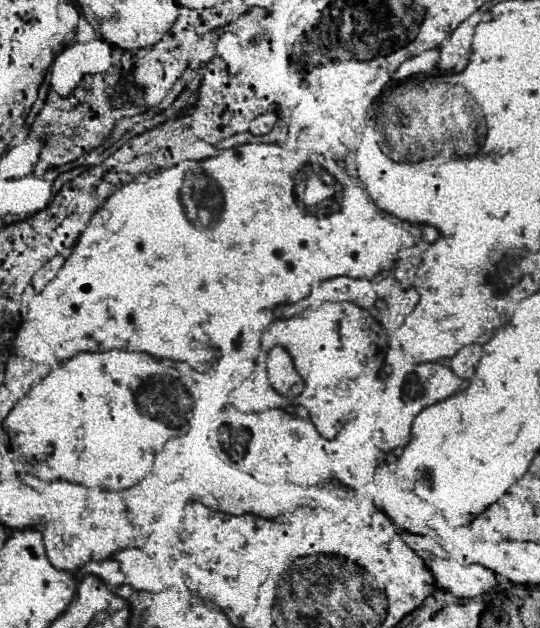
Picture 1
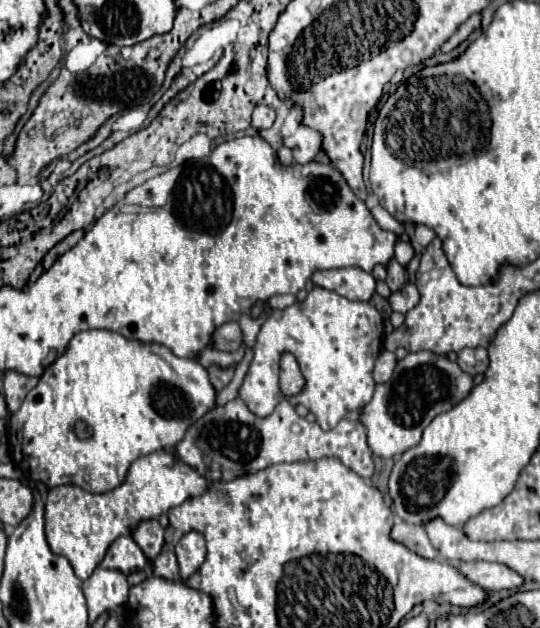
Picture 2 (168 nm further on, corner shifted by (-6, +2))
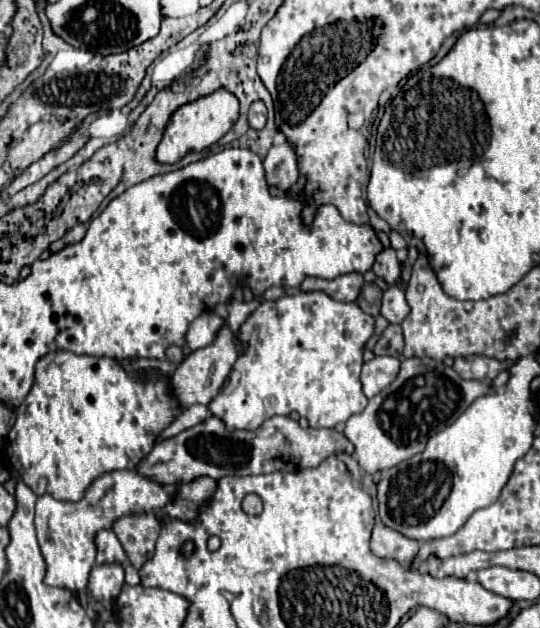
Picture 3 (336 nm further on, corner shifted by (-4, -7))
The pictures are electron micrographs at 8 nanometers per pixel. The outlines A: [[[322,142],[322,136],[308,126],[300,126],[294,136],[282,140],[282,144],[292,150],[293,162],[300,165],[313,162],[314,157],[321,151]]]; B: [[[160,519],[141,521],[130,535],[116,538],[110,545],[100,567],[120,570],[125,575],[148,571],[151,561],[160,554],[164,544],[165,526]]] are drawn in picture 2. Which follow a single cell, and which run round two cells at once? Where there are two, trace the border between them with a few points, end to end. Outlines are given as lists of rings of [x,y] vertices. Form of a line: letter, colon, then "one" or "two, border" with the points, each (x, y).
A: one
B: two, border (128, 535), (139, 548), (150, 561)

